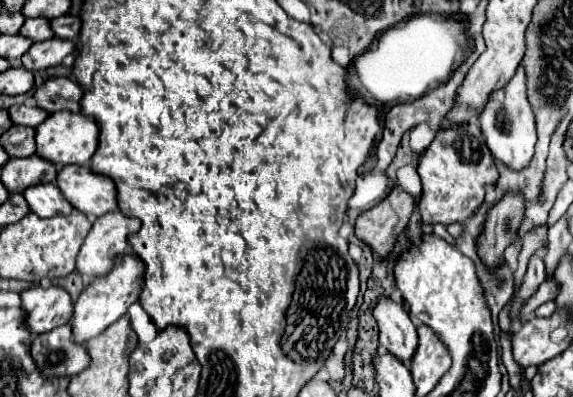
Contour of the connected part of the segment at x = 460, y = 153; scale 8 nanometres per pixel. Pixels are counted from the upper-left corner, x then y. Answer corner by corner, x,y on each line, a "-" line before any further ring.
466,124
458,128
440,130
422,154
418,164
418,174
422,180
422,196
418,202
422,224
454,224
468,220
484,200
484,186
496,184
498,170
480,126

